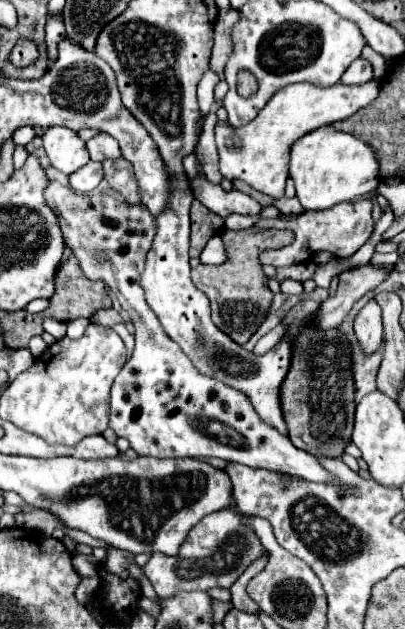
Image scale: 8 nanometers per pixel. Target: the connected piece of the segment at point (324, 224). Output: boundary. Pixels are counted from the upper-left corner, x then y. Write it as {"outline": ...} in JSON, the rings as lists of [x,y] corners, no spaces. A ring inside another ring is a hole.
{"outline":[[[376,190],[370,198],[362,198],[356,202],[344,202],[340,206],[320,210],[320,212],[304,212],[294,220],[294,226],[274,226],[280,230],[292,230],[296,234],[296,240],[280,250],[266,250],[264,258],[260,258],[260,264],[270,264],[270,266],[292,266],[300,264],[312,258],[314,252],[318,250],[328,250],[334,256],[352,256],[372,234],[374,220],[372,211],[374,203],[377,201],[379,192]]]}

